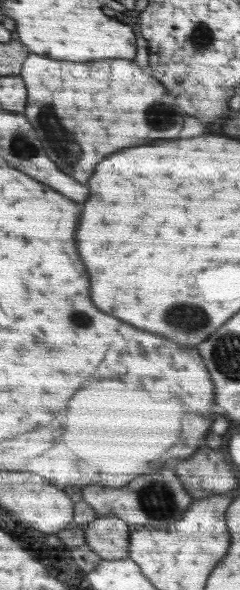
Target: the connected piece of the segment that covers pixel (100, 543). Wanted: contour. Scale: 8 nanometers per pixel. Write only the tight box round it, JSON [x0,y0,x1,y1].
[84,516,133,560]

